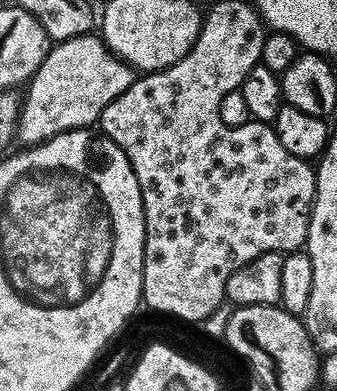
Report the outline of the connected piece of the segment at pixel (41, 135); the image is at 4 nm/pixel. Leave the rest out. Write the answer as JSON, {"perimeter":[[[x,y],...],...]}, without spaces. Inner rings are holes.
{"perimeter":[[[91,31],[57,42],[27,84],[16,126],[17,142],[26,147],[39,145],[68,130],[95,126],[102,111],[129,89],[133,80],[132,66],[108,50],[103,36]]]}

